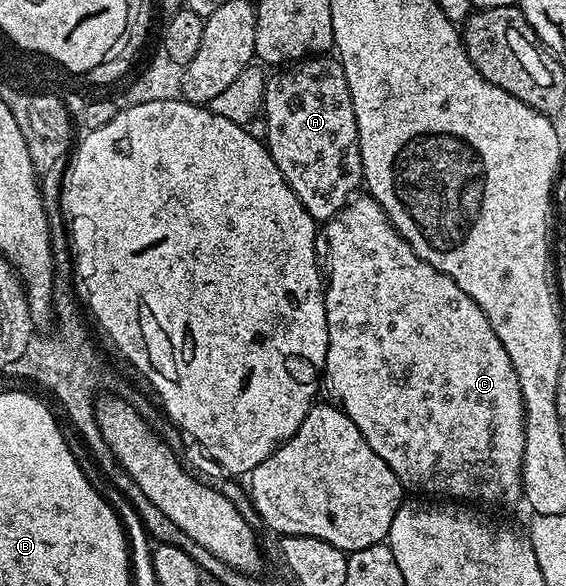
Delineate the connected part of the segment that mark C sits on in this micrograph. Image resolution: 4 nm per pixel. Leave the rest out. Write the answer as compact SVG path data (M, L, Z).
M357 194L353 196L345 208L341 210L334 219L327 221L327 223L323 225L322 240L323 243L324 240L328 243L328 268L326 264L326 287L324 289L326 326L328 327L328 349L326 350L326 362L324 363L323 375L326 377L326 384L329 384L327 387L330 391L338 394L338 398L340 399L339 407L344 409L345 414L354 422L354 426L358 426L362 438L366 438L366 442L370 442L370 450L374 450L374 454L378 454L378 458L382 458L382 462L386 462L386 466L390 466L390 470L394 470L394 474L405 489L413 488L413 490L416 491L413 493L423 494L428 498L451 498L453 501L467 502L472 506L481 506L480 504L516 503L519 505L524 491L524 478L522 476L522 468L524 466L524 398L522 390L520 389L518 374L510 362L510 354L506 354L502 342L498 342L498 334L494 334L494 330L490 326L490 322L486 318L484 311L482 311L449 276L442 274L434 266L427 264L422 258L418 258L418 254L414 254L412 247L400 237L396 227L388 221L388 215L382 210L380 203L372 196L367 194Z

